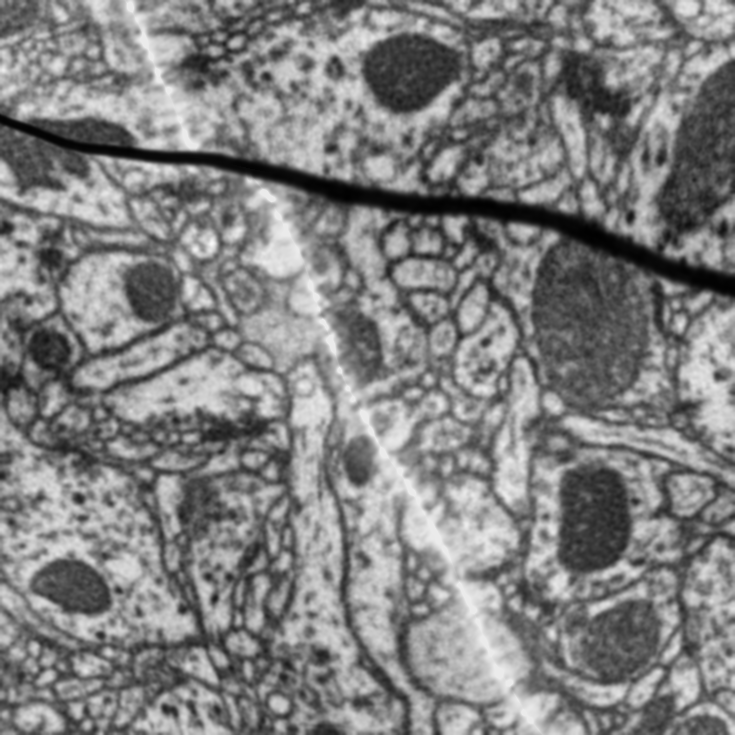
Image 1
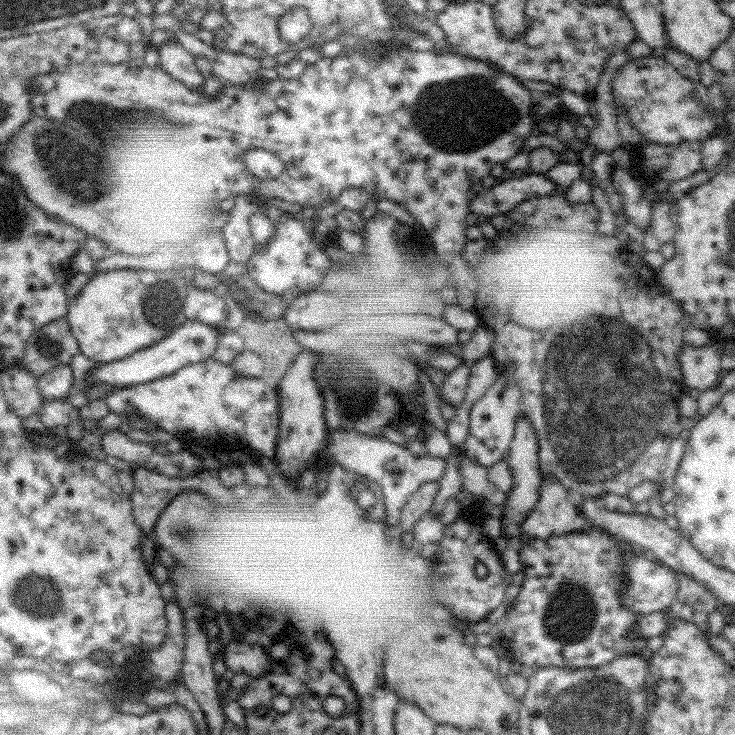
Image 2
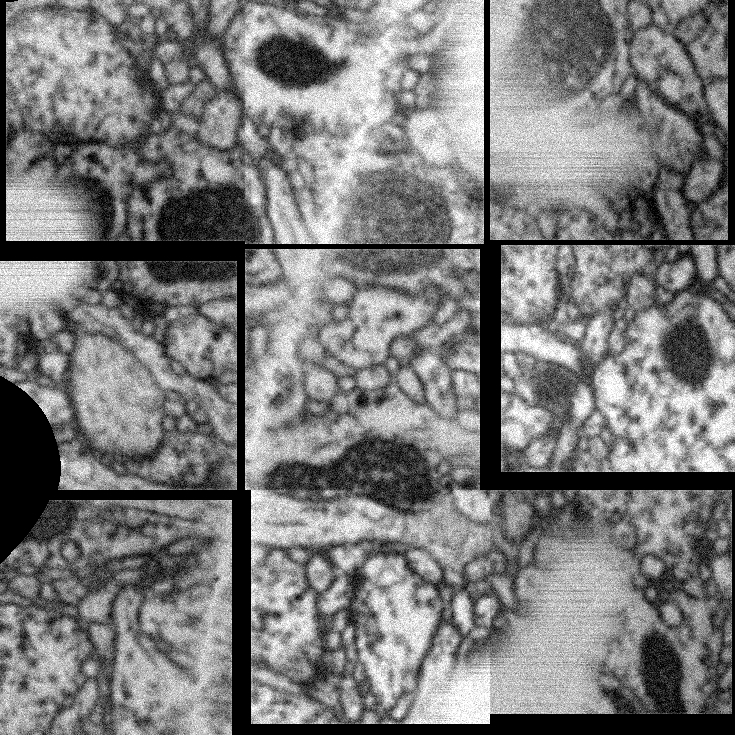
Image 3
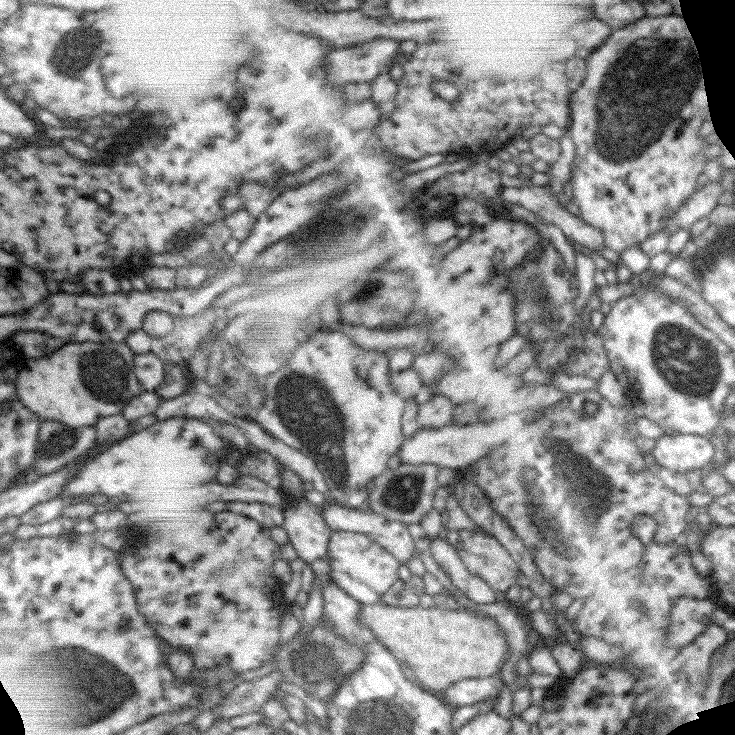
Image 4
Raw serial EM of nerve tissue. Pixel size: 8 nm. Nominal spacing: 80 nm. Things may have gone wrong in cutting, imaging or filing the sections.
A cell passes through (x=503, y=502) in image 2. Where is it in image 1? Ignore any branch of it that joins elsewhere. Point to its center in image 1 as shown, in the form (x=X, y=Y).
(x=465, y=409)

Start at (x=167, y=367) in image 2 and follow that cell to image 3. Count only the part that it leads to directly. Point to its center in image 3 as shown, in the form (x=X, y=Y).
(x=435, y=671)

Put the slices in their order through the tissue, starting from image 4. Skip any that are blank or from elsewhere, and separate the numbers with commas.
4, 3, 1, 2

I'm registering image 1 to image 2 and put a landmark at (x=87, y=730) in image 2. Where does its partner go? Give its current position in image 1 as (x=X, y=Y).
(x=134, y=710)

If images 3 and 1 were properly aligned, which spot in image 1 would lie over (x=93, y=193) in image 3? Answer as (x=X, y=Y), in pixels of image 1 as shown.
(x=635, y=625)

